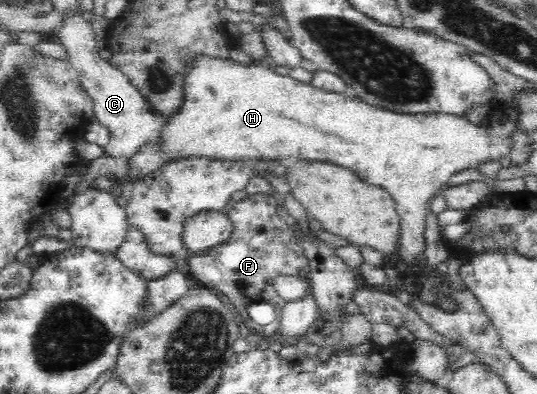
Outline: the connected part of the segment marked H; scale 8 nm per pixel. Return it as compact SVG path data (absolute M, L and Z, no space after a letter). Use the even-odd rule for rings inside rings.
M197 59L193 71L185 77L185 103L179 114L169 119L165 127L165 144L161 149L145 147L129 161L129 177L139 174L157 175L160 165L189 155L207 156L209 159L255 160L257 158L286 159L291 162L331 162L354 171L371 185L381 186L392 194L402 218L402 247L399 255L407 263L422 264L425 241L423 239L426 205L441 193L446 182L456 172L476 168L483 159L499 159L509 155L504 137L517 125L518 113L503 109L492 116L488 126L477 126L469 121L445 114L429 113L405 115L393 113L365 103L360 98L329 93L311 84L302 84L266 69L260 63L243 65L233 60Z

